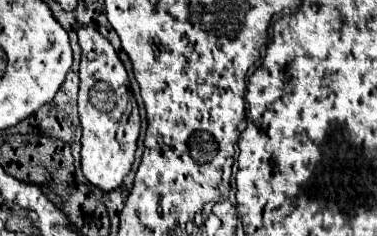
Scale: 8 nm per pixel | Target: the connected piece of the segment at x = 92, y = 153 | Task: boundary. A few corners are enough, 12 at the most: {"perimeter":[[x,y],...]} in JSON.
{"perimeter":[[95,27],[79,35],[81,171],[113,191],[141,127],[129,77]]}

